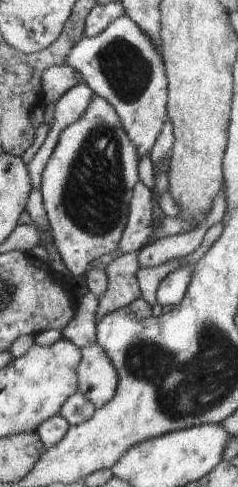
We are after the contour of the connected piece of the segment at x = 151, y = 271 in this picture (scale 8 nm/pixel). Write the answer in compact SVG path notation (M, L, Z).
M183 257L166 261L158 267L139 269L136 273L138 287L147 305L153 307L158 301L156 294L160 291L162 283L166 280L170 273L177 270L178 265Z

